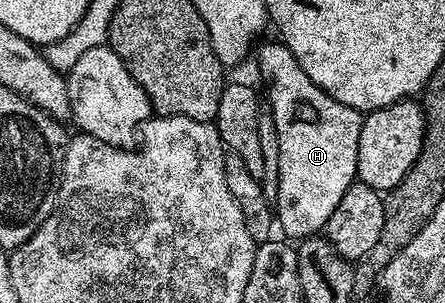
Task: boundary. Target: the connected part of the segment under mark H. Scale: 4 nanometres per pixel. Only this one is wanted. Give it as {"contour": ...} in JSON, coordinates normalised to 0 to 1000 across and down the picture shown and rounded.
{"contour":[[[631,132],[593,139],[575,165],[580,244],[589,254],[591,277],[607,284],[598,310],[593,297],[593,323],[616,363],[620,436],[629,449],[629,607],[620,670],[620,746],[627,762],[634,756],[645,772],[636,772],[645,789],[701,785],[730,762],[746,700],[755,700],[755,673],[764,673],[773,634],[782,634],[782,620],[802,591],[804,479],[818,376],[816,366],[782,356],[782,343],[764,343],[764,330],[746,330],[746,317],[737,317],[737,304],[717,290],[697,261],[692,238],[674,224],[674,198],[656,185],[652,162]]]}

